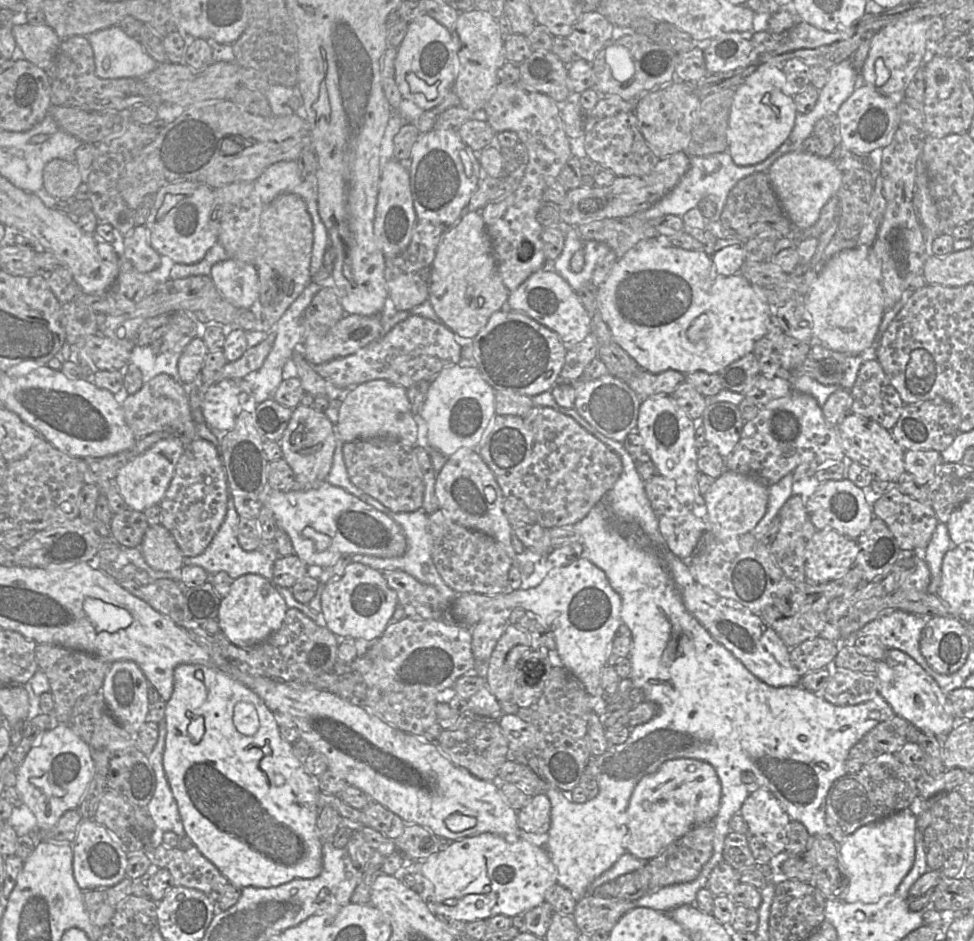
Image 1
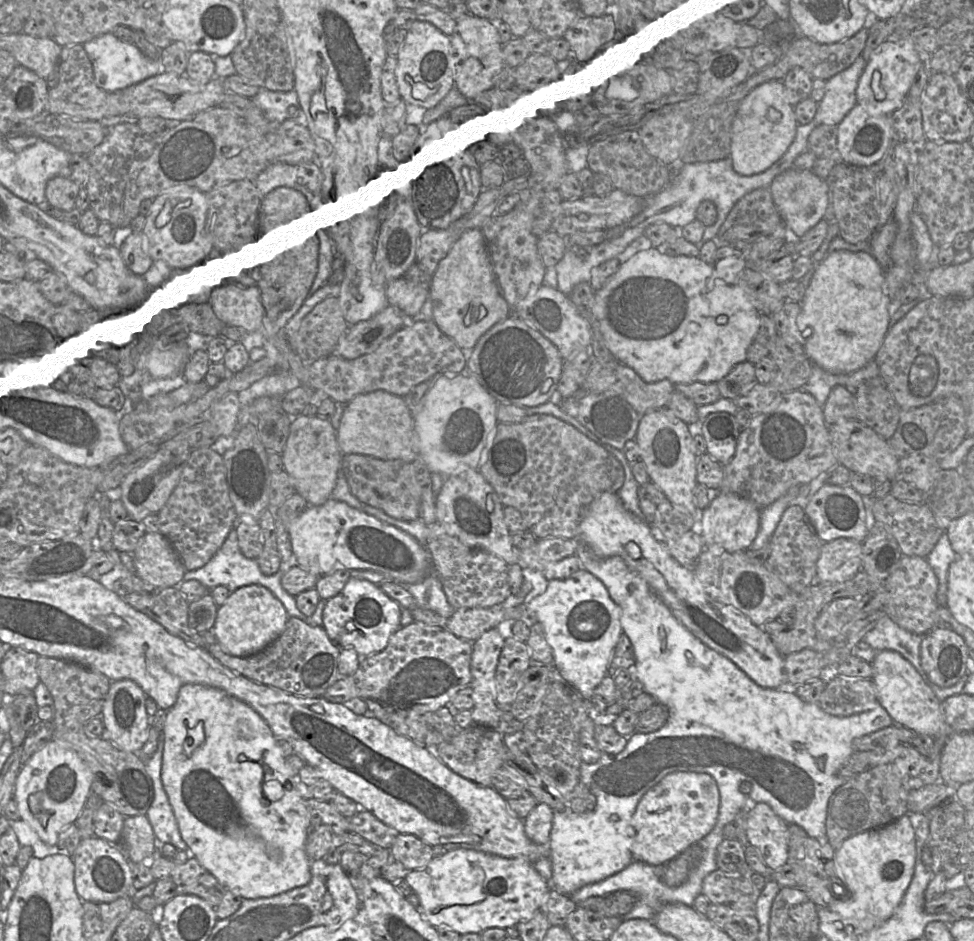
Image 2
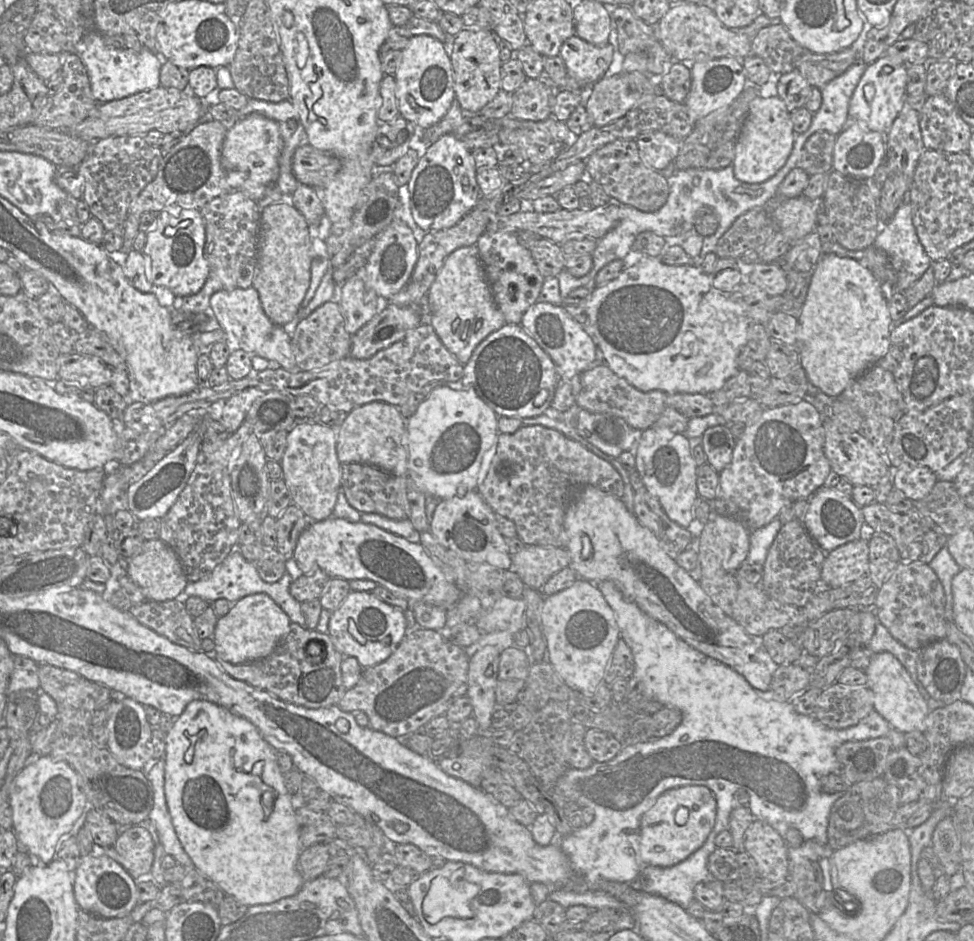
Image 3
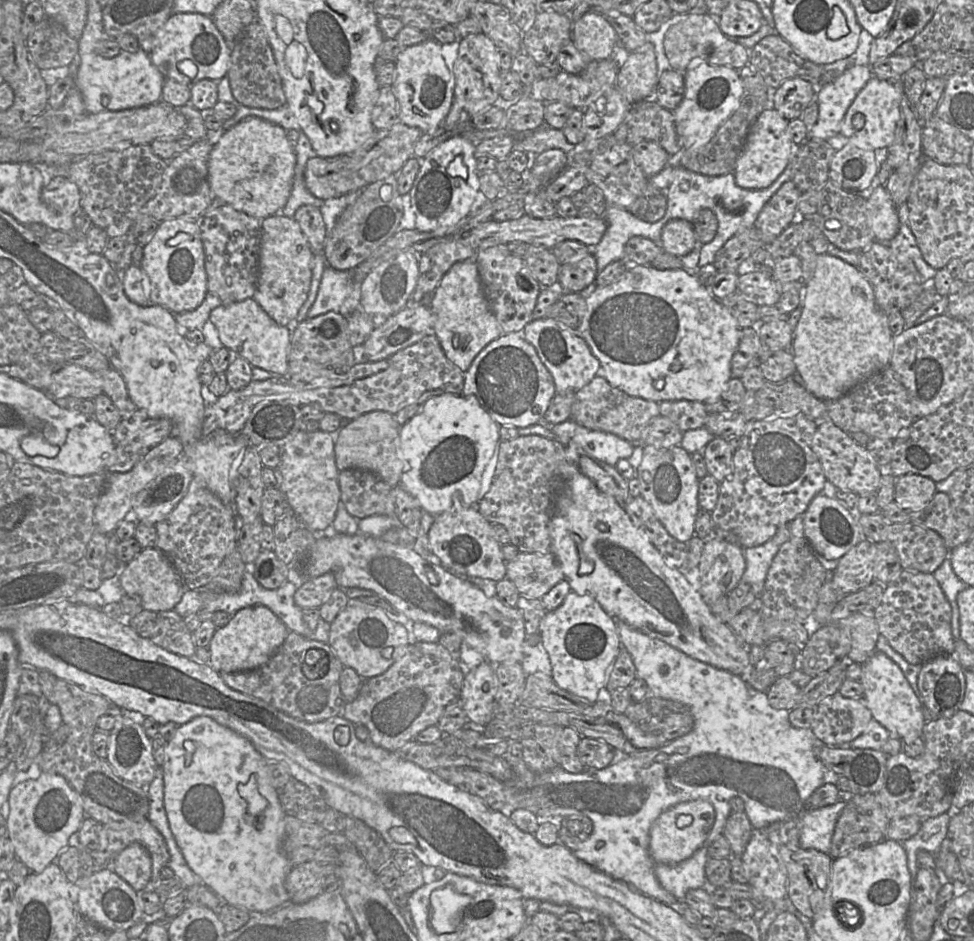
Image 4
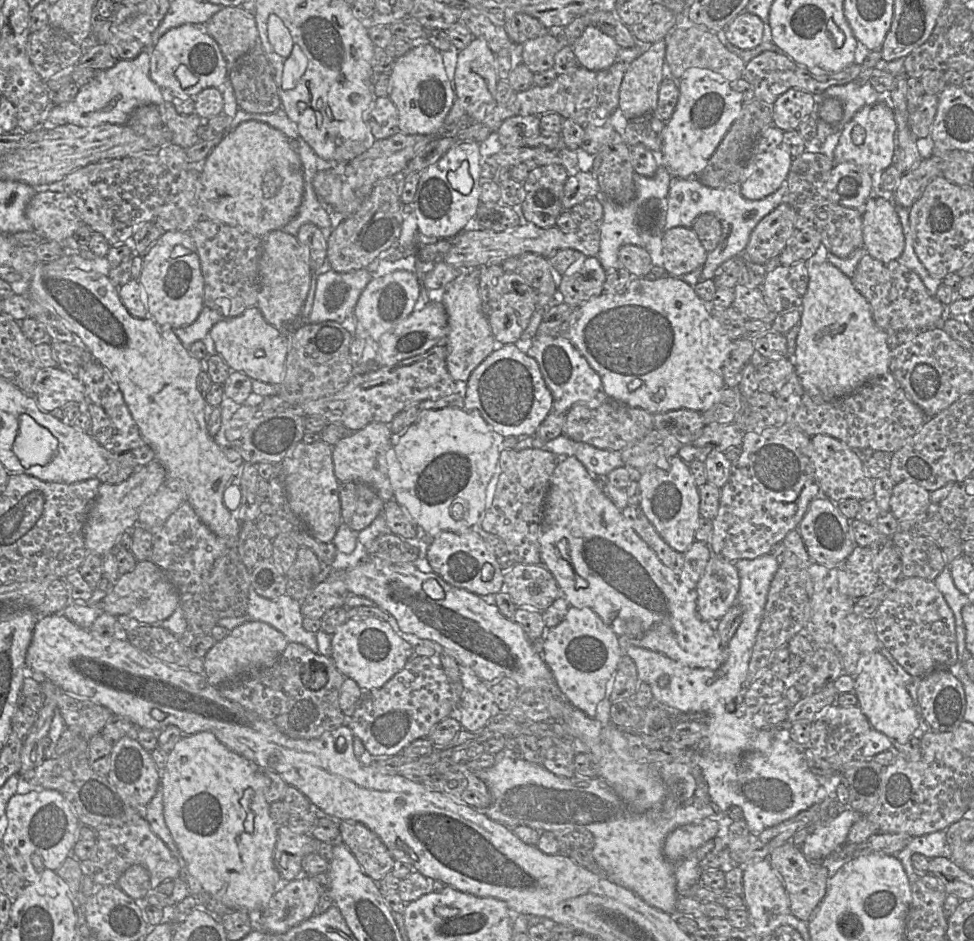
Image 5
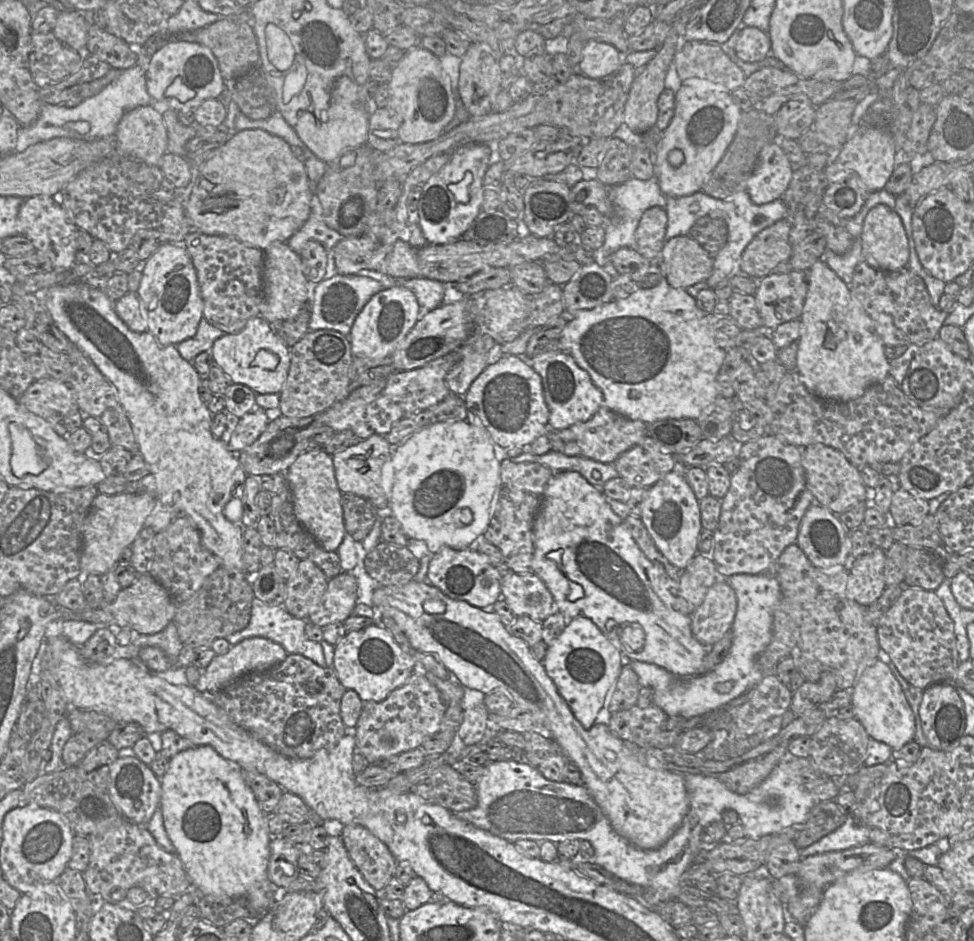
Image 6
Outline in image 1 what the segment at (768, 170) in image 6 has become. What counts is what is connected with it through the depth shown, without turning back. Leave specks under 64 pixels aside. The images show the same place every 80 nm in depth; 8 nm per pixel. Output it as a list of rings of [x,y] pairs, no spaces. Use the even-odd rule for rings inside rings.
[[[760,63],[756,70],[734,90],[727,126],[727,146],[733,162],[749,166],[763,162],[790,136],[796,117],[793,97],[784,92],[783,70]]]

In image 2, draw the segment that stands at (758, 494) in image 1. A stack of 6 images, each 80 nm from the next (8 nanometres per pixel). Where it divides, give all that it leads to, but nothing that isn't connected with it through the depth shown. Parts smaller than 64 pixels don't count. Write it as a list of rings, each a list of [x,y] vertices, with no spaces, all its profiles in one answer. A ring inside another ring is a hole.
[[[716,491],[712,499],[702,512],[700,534],[703,539],[703,548],[721,546],[727,552],[748,550],[759,529],[761,508],[750,499],[729,492]]]

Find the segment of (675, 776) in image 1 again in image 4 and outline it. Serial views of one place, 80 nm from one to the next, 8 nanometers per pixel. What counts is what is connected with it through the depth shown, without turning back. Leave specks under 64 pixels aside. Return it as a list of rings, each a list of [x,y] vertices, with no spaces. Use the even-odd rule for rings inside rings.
[[[706,800],[681,802],[662,812],[649,832],[649,852],[655,864],[676,865],[704,846],[716,819],[713,805]]]

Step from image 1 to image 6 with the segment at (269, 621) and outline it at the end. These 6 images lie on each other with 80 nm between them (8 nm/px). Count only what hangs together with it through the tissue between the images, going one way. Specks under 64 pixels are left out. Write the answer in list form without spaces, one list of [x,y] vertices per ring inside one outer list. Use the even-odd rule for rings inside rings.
[[[251,637],[230,647],[229,651],[222,655],[215,655],[201,677],[197,680],[196,689],[204,695],[215,694],[227,688],[233,682],[243,677],[266,671],[285,660],[285,649],[269,639],[263,637]]]

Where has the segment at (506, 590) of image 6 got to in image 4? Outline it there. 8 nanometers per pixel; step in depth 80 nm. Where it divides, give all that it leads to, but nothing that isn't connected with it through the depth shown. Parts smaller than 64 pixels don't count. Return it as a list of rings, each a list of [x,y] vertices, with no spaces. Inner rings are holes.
[[[519,552],[506,564],[506,568],[507,577],[515,584],[519,594],[529,599],[541,599],[565,578],[552,552]]]

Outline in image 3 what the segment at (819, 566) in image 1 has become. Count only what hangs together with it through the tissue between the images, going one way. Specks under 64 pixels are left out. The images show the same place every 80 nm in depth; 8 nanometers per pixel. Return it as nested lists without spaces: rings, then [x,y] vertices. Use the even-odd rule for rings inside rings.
[[[858,539],[825,553],[821,584],[839,587],[856,581],[868,570],[868,543]]]

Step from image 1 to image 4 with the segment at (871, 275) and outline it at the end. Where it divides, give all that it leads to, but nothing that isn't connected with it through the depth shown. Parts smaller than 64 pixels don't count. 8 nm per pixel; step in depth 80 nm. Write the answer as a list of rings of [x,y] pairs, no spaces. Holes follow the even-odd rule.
[[[829,254],[817,257],[816,267],[805,289],[804,304],[800,320],[795,328],[791,351],[797,382],[823,401],[832,401],[854,386],[887,367],[893,350],[893,336],[888,325],[888,315],[878,308],[871,284],[855,267]]]

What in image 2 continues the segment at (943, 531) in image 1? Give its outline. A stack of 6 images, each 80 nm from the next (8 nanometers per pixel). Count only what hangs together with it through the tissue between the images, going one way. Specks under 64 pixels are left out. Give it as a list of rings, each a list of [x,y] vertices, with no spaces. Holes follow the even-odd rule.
[[[947,531],[943,532],[933,550],[926,557],[938,578],[937,601],[943,607],[947,606],[949,567],[957,557],[949,541]]]

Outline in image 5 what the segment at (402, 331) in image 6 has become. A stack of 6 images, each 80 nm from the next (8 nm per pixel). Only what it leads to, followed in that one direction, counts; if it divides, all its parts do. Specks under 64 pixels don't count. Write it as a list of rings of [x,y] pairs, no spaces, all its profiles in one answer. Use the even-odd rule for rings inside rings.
[[[397,270],[386,274],[382,277],[373,278],[360,294],[354,314],[357,319],[356,333],[364,339],[370,338],[373,342],[378,342],[379,339],[386,333],[392,332],[399,326],[411,313],[415,310],[415,304],[420,296],[420,281],[414,272],[406,270]]]

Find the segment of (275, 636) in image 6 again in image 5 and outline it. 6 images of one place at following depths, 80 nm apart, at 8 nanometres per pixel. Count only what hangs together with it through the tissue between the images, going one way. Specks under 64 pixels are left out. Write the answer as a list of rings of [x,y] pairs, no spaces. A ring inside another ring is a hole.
[[[254,588],[249,589],[249,601],[245,615],[249,621],[261,621],[269,624],[279,632],[281,632],[289,642],[302,644],[315,653],[319,653],[319,648],[316,636],[313,633],[306,631],[303,627],[304,616],[301,612],[301,607],[297,600],[287,594],[281,595],[276,599],[267,599],[256,593]]]

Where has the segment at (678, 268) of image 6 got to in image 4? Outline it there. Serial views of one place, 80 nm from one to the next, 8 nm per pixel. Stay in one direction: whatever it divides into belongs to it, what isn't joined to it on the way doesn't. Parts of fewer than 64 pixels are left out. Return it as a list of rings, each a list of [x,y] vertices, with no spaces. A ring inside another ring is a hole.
[[[683,219],[669,221],[662,232],[662,249],[664,252],[682,258],[697,245],[698,240],[693,223]]]

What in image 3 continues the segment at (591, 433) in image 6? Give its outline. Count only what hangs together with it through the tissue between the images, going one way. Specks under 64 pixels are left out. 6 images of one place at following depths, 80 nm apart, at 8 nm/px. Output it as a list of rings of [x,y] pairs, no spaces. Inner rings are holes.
[[[596,361],[581,376],[581,389],[576,404],[591,413],[622,418],[635,430],[644,431],[652,427],[665,408],[667,393],[661,390],[641,391],[616,375],[605,362]]]

